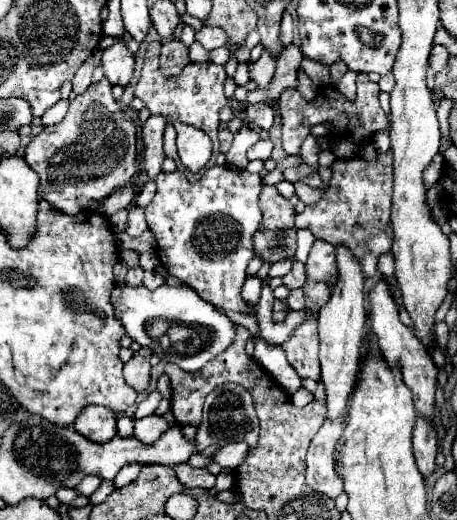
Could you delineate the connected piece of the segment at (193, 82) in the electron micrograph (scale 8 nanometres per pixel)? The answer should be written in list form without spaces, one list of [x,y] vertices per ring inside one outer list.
[[[151,42],[147,46],[147,52],[145,52],[145,58],[143,58],[143,70],[141,70],[141,78],[135,86],[135,96],[139,96],[143,102],[145,102],[145,108],[151,112],[151,114],[159,114],[167,120],[167,126],[165,126],[165,156],[173,158],[177,162],[177,169],[183,172],[190,182],[195,182],[203,176],[204,172],[199,171],[196,174],[189,172],[180,161],[177,148],[175,148],[175,126],[173,122],[185,122],[185,124],[191,124],[191,126],[197,126],[201,130],[205,130],[213,142],[213,154],[211,154],[211,160],[207,162],[204,170],[211,168],[215,164],[215,158],[219,154],[219,142],[217,142],[217,130],[219,130],[219,110],[223,106],[231,108],[235,114],[239,114],[245,106],[237,106],[237,102],[229,100],[225,94],[223,94],[223,80],[227,78],[225,74],[225,68],[219,66],[219,64],[213,64],[213,62],[191,62],[183,68],[183,72],[175,78],[165,78],[161,72],[159,72],[159,42]]]

